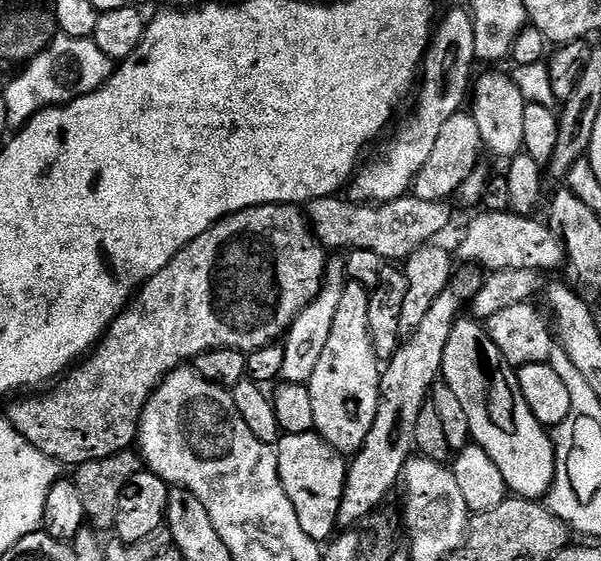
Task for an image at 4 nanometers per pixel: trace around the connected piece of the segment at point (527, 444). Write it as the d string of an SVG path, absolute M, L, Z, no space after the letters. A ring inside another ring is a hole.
M462 317L454 324L444 349L441 378L456 392L460 405L464 405L471 440L496 461L496 469L500 469L507 488L519 499L538 501L549 495L556 469L551 432L528 409L528 401L520 393L517 370L496 349L479 320Z

